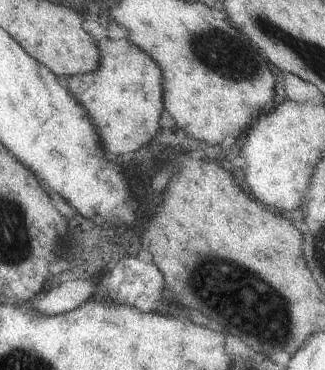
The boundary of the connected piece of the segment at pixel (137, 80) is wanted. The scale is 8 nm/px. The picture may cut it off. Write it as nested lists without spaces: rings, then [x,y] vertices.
[[[125,38],[118,40],[98,40],[99,68],[89,74],[77,74],[63,80],[71,96],[85,108],[89,114],[105,155],[135,152],[153,138],[161,128],[161,72],[155,62],[135,50]]]

